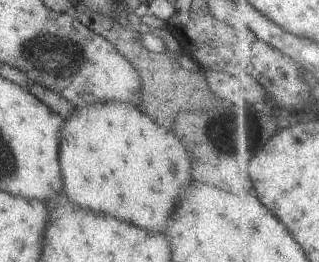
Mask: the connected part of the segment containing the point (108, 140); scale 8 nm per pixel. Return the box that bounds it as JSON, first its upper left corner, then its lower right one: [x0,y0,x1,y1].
[59,102,190,233]

